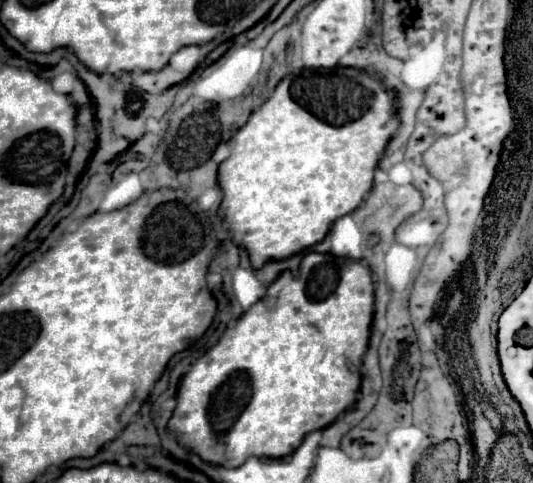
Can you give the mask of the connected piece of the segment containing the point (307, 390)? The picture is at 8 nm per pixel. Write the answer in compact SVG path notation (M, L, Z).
M307 253L301 261L301 267L297 273L291 271L283 271L271 285L269 285L269 293L257 301L251 309L247 309L239 319L235 327L225 329L223 337L219 339L219 343L209 349L193 367L191 371L183 377L183 383L179 387L177 393L177 409L169 421L169 429L181 433L179 435L179 443L189 445L203 461L209 463L219 463L223 467L239 467L243 465L243 461L247 461L249 457L285 457L289 453L293 453L303 437L315 429L325 429L327 425L331 425L341 413L349 411L355 407L357 401L357 393L361 387L361 373L359 367L363 365L363 357L367 353L367 345L369 345L369 335L371 335L371 321L373 321L373 305L375 305L375 297L373 297L373 281L371 281L371 269L367 265L363 265L361 261L353 261L353 259L345 259L345 257L337 257L337 255L329 255L329 253Z

